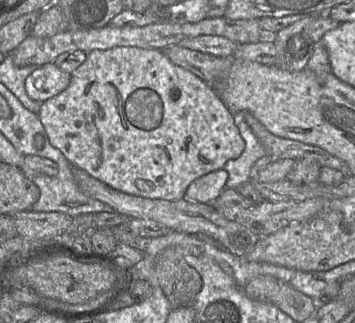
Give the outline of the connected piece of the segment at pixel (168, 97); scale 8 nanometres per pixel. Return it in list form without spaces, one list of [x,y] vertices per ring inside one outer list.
[[[118,46],[92,50],[87,53],[86,60],[71,73],[69,86],[41,103],[38,117],[50,143],[60,150],[72,165],[86,171],[115,190],[149,199],[175,201],[184,198],[191,182],[210,172],[222,169],[227,161],[238,158],[245,148],[245,142],[236,126],[236,114],[226,106],[216,91],[189,70],[173,64],[164,52],[158,49]]]

